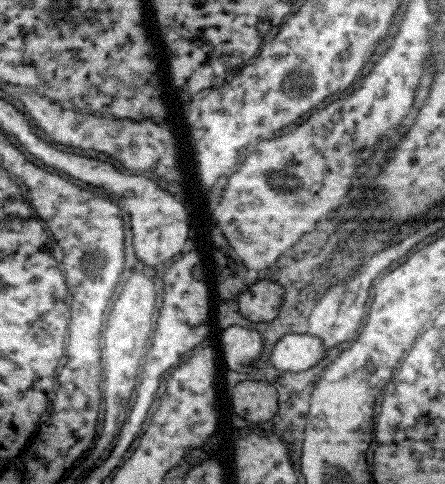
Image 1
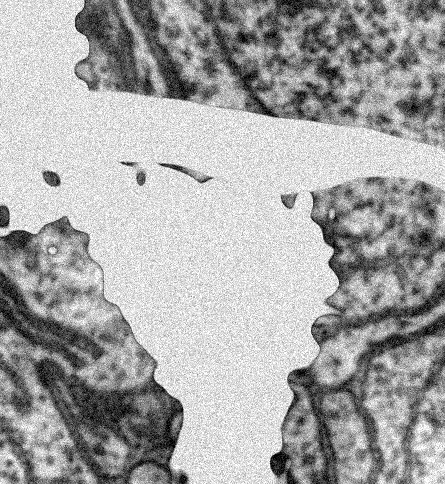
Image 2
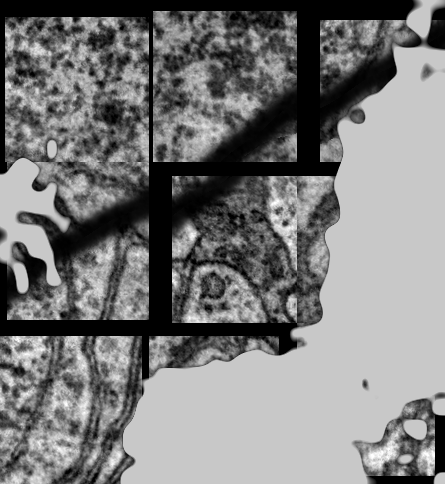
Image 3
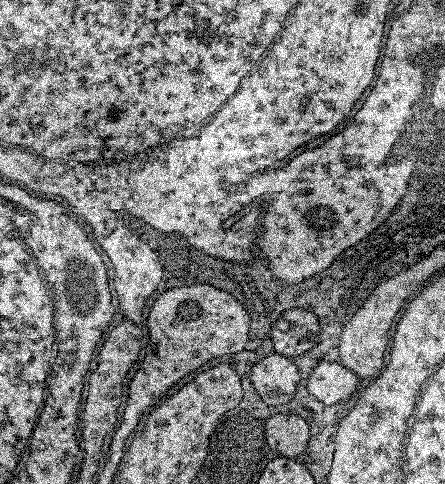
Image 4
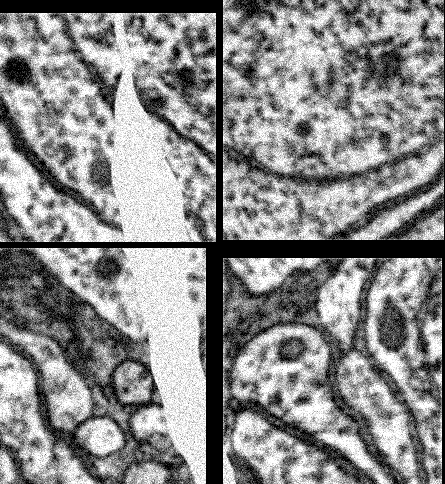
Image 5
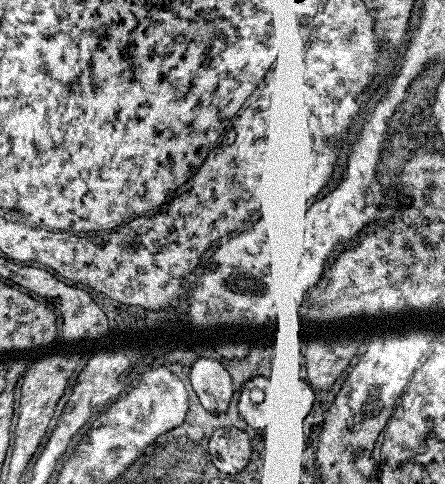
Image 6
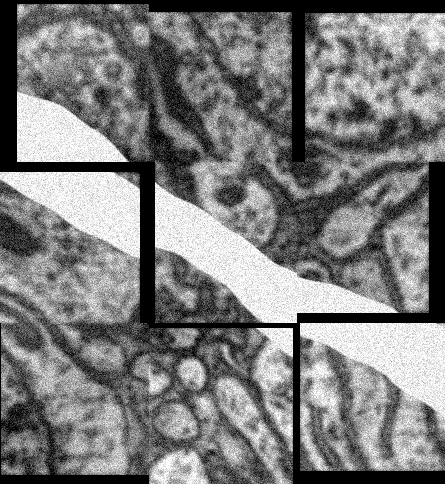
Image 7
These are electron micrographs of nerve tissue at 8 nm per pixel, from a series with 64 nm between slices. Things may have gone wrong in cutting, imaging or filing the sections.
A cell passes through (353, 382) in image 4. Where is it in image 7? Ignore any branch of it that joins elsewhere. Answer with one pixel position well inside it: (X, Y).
(150, 379)

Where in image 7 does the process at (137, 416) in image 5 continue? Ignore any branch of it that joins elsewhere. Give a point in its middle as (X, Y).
(190, 372)

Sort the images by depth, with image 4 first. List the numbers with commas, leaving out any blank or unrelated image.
4, 5, 1, 6, 2, 3, 7

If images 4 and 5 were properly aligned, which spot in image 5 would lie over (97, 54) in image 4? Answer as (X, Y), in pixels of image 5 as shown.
(318, 69)

